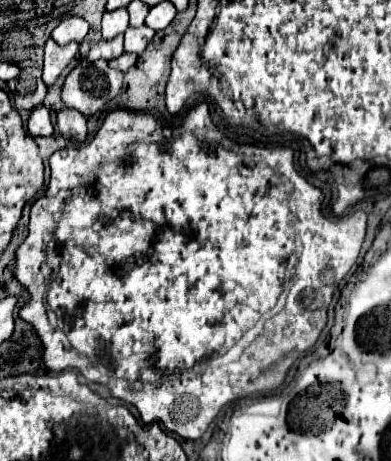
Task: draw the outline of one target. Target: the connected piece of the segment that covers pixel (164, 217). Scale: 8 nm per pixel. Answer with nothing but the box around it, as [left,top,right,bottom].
[16,102,366,440]

